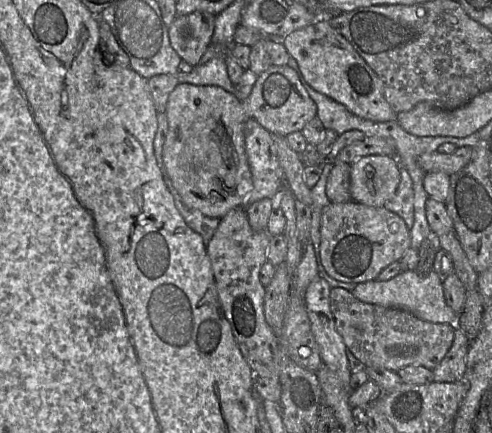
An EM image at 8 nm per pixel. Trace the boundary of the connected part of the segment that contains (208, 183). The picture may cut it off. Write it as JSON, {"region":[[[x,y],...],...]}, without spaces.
{"region":[[[271,66],[266,71],[257,76],[256,82],[252,88],[250,95],[244,99],[239,100],[235,95],[227,92],[223,88],[215,85],[194,85],[189,83],[178,83],[174,90],[170,93],[167,103],[166,114],[168,118],[168,131],[163,146],[163,163],[166,171],[172,181],[174,188],[181,197],[183,204],[191,209],[200,211],[208,217],[221,219],[231,209],[242,207],[244,200],[247,198],[253,189],[253,180],[250,167],[247,160],[244,139],[244,125],[247,120],[255,119],[263,128],[269,131],[273,136],[286,137],[288,134],[296,131],[302,131],[303,127],[317,115],[317,106],[310,98],[309,94],[301,84],[298,75],[294,69],[285,66]]]}

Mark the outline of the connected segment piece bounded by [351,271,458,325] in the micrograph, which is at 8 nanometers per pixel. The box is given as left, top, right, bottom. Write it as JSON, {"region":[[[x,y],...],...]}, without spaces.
{"region":[[[402,271],[387,281],[375,279],[356,284],[351,293],[361,302],[403,309],[428,322],[449,325],[456,325],[457,322],[458,315],[445,301],[442,279],[434,271],[427,275],[420,275],[416,271]]]}

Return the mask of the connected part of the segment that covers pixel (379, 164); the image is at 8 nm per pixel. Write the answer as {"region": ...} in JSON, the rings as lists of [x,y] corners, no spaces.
{"region":[[[368,155],[350,165],[352,201],[370,207],[384,207],[400,183],[400,163],[393,156]]]}

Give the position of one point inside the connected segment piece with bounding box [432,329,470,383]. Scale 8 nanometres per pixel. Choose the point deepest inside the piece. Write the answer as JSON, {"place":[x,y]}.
{"place":[451,369]}

